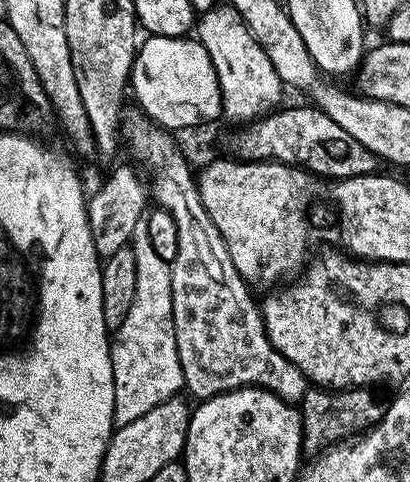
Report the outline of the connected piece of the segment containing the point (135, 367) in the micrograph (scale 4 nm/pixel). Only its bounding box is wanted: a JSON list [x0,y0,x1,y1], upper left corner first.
[109,207,184,425]

